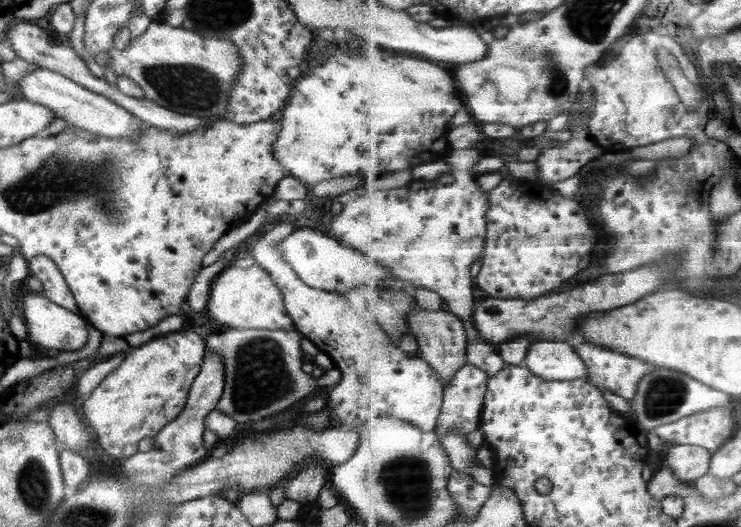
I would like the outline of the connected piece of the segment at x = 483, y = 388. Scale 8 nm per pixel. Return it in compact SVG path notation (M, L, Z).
M469 363L455 377L455 382L445 391L443 414L437 431L474 432L482 427L486 409L486 394L490 383L488 374Z

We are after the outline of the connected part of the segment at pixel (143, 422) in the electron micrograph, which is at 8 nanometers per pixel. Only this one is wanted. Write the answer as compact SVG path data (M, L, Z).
M191 328L156 336L146 344L134 347L134 350L136 352L130 349L120 368L110 372L82 404L84 418L89 424L90 432L100 443L98 448L103 448L108 454L123 459L139 451L137 444L143 438L155 437L165 424L172 422L180 415L180 412L183 412L192 382L202 365L205 342Z

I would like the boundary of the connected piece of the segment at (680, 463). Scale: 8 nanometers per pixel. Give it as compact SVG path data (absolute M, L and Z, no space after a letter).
M676 445L667 454L667 466L687 486L696 486L698 478L709 474L712 468L714 451L705 446Z

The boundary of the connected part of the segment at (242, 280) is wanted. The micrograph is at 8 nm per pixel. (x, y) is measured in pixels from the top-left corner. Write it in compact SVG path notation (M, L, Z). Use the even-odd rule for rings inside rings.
M233 263L225 267L215 278L210 288L206 308L214 320L226 329L292 329L291 317L286 313L282 291L272 281L270 273L254 263L248 268L235 267Z

